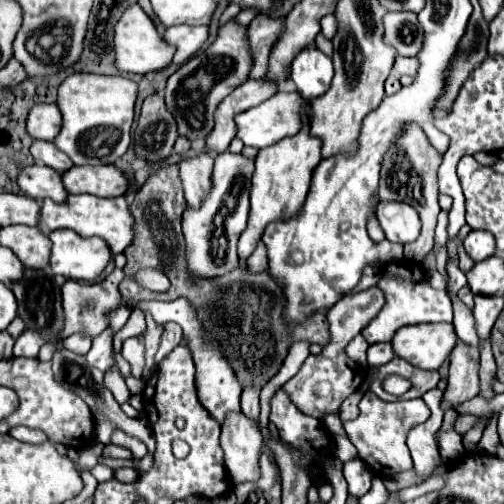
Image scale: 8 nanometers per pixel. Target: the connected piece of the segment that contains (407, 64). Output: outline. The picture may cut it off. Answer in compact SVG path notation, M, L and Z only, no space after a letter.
M398 57L394 63L394 69L402 75L416 75L416 67L418 67L418 59L416 57Z

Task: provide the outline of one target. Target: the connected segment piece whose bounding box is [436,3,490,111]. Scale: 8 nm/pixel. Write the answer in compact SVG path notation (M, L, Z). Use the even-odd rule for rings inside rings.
M476 3L464 39L460 39L460 47L456 49L456 59L452 59L452 67L448 67L448 87L444 89L444 95L440 95L440 99L436 101L438 109L448 111L454 105L456 95L460 93L460 87L466 83L466 79L470 79L472 69L480 67L480 63L488 57L488 37L488 21L484 19L480 5Z

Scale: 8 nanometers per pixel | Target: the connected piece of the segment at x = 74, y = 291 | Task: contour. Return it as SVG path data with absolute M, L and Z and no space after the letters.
M114 269L100 283L84 283L84 281L72 281L72 279L66 281L62 285L62 305L64 305L64 313L66 313L66 327L64 327L62 335L68 337L68 335L74 335L74 333L88 333L92 339L96 335L100 335L106 329L106 323L108 323L104 313L120 305L118 285L120 285L122 277L124 277L122 269Z

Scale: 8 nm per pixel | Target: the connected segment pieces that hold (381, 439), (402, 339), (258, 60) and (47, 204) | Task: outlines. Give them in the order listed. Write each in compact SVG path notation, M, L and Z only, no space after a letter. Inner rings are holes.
M366 391L360 401L360 415L354 421L346 421L344 431L348 433L348 439L352 443L384 443L384 459L392 459L392 473L400 473L412 467L412 457L406 445L406 433L410 431L410 427L422 423L428 417L430 409L422 399L386 403L374 393Z
M422 323L416 327L402 327L392 339L398 357L420 369L440 369L450 357L458 337L452 323Z
M256 17L248 25L248 43L252 51L252 71L248 79L260 79L268 71L268 53L282 31L282 19L266 19Z
M68 195L64 203L54 203L52 199L44 199L42 211L40 211L40 227L44 231L68 227L82 237L100 237L108 243L114 255L122 253L132 243L132 223L134 219L128 211L124 197L98 199L96 195Z

